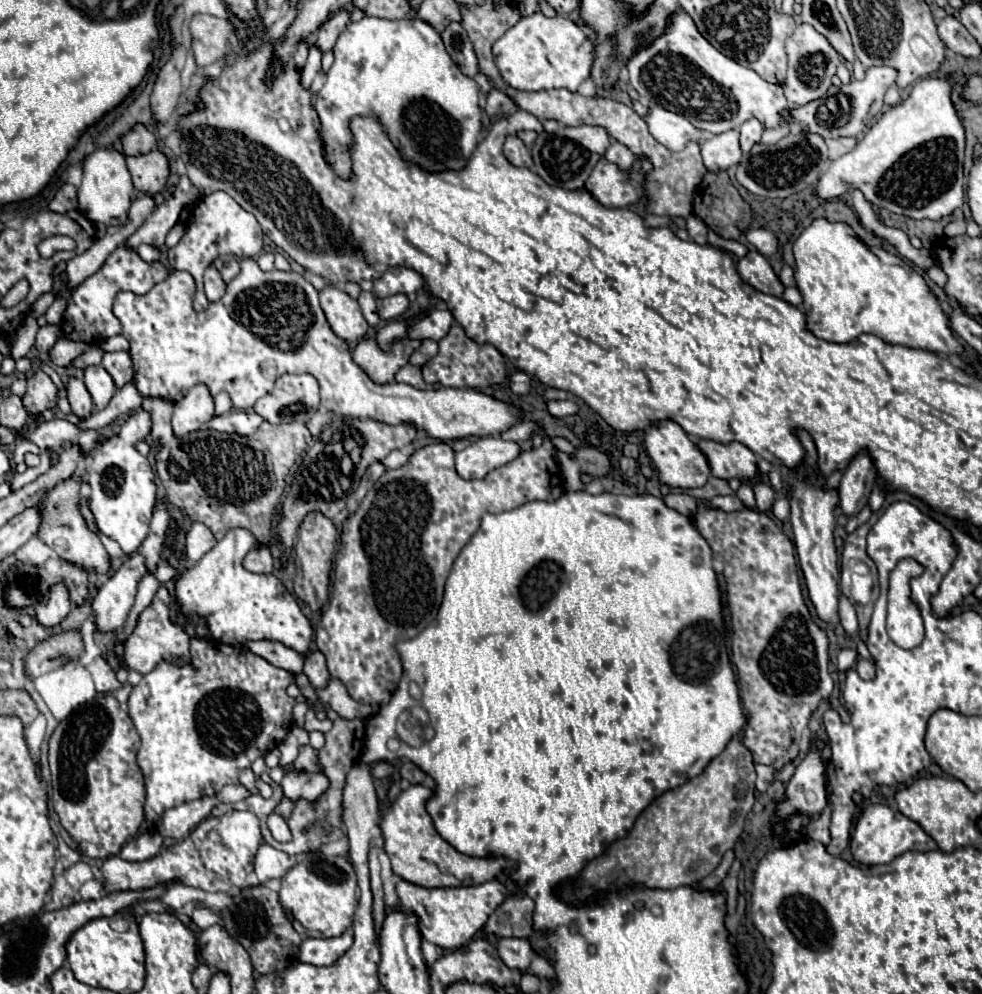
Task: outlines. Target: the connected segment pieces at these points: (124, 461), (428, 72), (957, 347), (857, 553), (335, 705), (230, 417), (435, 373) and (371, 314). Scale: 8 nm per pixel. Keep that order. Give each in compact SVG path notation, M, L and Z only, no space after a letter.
M146 410L134 412L122 426L120 434L96 448L92 454L92 470L88 474L88 484L92 486L90 510L100 532L116 540L124 554L138 550L142 540L148 536L152 508L156 502L156 484L150 462L134 448L138 440L146 440L150 436L150 426L152 420Z
M364 16L362 20L358 22L352 22L346 26L346 30L340 34L336 46L334 46L334 64L330 66L330 70L326 72L326 82L322 86L322 90L318 92L316 100L314 100L314 110L318 112L318 118L320 118L320 140L322 140L322 146L324 146L324 156L326 156L326 162L330 164L330 168L342 178L342 180L350 180L352 178L352 130L350 130L350 120L356 118L356 116L370 116L370 118L378 118L380 124L386 128L386 134L390 138L390 142L398 148L400 156L418 166L420 170L424 172L430 172L430 174L438 174L438 172L446 172L446 170L462 170L470 156L474 154L476 150L476 144L478 144L478 134L482 130L482 110L480 110L480 104L478 104L478 96L480 96L480 88L478 84L464 76L458 66L454 64L454 60L446 54L446 48L442 44L442 38L440 34L424 20L384 20L384 18L374 18L374 16Z
M824 218L814 220L794 244L796 258L796 284L804 298L804 312L808 316L808 330L836 344L846 344L860 334L874 334L886 344L898 344L908 348L920 348L934 354L962 354L964 348L950 328L948 314L942 310L940 302L928 288L920 272L906 264L900 256L884 252L878 254L862 244L854 230L842 222L826 222Z
M870 522L860 526L856 532L848 534L846 542L844 542L844 550L842 550L842 570L848 566L850 560L860 560L867 564L872 573L877 576L875 564L866 556L866 534L870 530Z
M332 678L326 688L316 690L316 694L318 694L320 702L328 704L340 718L366 720L368 716L372 716L372 708L368 704L360 704L360 702L352 700L352 696L346 692L346 686L342 686L342 682L338 682L336 678Z
M232 410L224 416L214 416L208 424L218 432L252 436L262 424L262 418L258 418L258 414L254 414L252 410Z
M454 322L446 338L440 342L440 350L434 358L430 358L422 366L422 376L428 384L452 386L452 388L486 388L492 384L502 384L506 380L506 360L504 356L490 344L476 344L464 332L464 328Z
M360 292L358 304L360 304L360 308L362 308L362 314L364 314L366 322L368 322L370 326L376 326L376 324L380 322L378 312L376 312L376 298L374 298L370 292Z

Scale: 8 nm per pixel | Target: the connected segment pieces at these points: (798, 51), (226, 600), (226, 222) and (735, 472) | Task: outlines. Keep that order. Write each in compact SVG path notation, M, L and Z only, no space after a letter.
M800 24L794 30L794 34L786 40L786 50L788 50L788 72L782 88L788 102L808 104L812 100L822 98L822 94L826 94L828 88L832 86L830 80L836 74L836 66L840 64L840 58L838 54L834 54L830 42L826 42L826 38L822 38L822 34L818 34L812 26Z
M234 528L220 542L216 542L216 546L210 552L206 552L192 568L182 570L174 580L176 582L174 594L180 604L180 612L186 618L204 618L210 636L222 644L244 646L250 640L276 640L276 642L282 642L284 646L296 650L298 654L306 656L310 650L314 630L312 630L308 618L302 614L300 606L296 604L294 596L286 590L282 580L278 580L274 574L254 574L242 566L244 556L254 546L256 546L256 540L248 530Z
M212 192L208 196L202 196L198 204L192 210L190 224L184 230L184 236L180 242L168 250L168 260L174 266L174 270L186 270L196 280L196 298L194 298L194 310L202 312L210 306L206 294L204 294L204 270L222 254L234 254L238 258L254 258L262 250L262 228L256 222L256 218L246 212L234 198L230 198L226 192Z
M700 440L698 448L706 454L712 468L712 476L722 480L732 480L732 478L746 482L756 480L758 474L756 456L744 444L740 442L720 444L712 440Z

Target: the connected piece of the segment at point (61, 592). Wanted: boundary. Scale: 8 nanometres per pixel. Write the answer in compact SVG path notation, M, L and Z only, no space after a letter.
M54 586L50 594L38 604L36 608L36 620L40 626L52 628L58 626L70 612L72 604L66 598L66 586Z

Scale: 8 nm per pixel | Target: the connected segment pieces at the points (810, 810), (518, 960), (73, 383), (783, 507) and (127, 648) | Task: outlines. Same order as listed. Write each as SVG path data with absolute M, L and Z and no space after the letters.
M812 746L808 750L808 754L804 756L804 760L798 764L794 776L790 778L788 788L786 788L786 798L784 798L784 802L778 804L776 818L778 818L778 822L782 822L782 820L786 820L788 816L792 816L796 812L802 812L802 814L820 814L826 808L826 804L828 804L828 800L826 800L824 762L820 760L820 752Z
M502 938L498 940L498 954L504 960L508 968L520 968L526 970L536 956L528 940L518 940L518 938Z
M70 378L68 382L68 402L72 406L72 414L78 418L88 418L94 412L90 392L86 390L84 382L78 378Z
M781 496L777 497L772 506L771 512L776 519L780 521L786 520L790 513L790 504L788 499Z
M160 586L152 604L140 612L136 628L132 630L132 634L124 640L124 664L130 670L136 670L140 674L148 674L150 670L154 670L154 666L162 660L166 662L186 662L186 658L190 656L188 648L190 648L190 638L184 632L184 628L176 626L170 620L170 592Z

